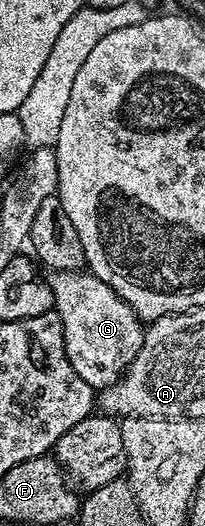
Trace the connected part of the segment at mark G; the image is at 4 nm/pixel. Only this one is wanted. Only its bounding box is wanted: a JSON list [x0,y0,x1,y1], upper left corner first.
[47,270,146,390]

